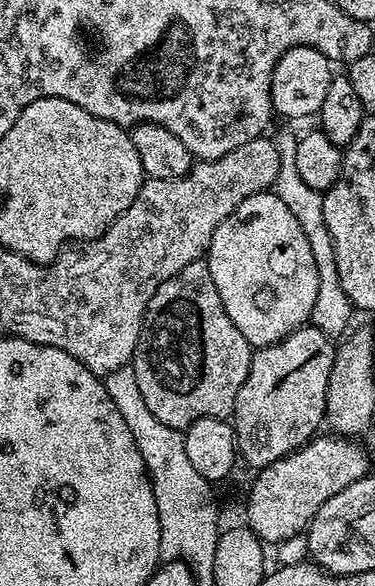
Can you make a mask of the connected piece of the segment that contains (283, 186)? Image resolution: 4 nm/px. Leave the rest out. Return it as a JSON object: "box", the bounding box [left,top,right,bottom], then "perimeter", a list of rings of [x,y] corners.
{"box":[273,132,353,334],"perimeter":[[[283,132],[280,136],[274,137],[275,144],[279,148],[280,166],[273,191],[281,198],[281,202],[285,202],[285,206],[289,206],[293,218],[297,218],[301,230],[307,236],[309,250],[313,250],[313,262],[317,266],[317,302],[313,302],[310,327],[328,334],[336,334],[335,332],[343,334],[352,327],[353,305],[349,294],[345,294],[345,290],[341,286],[341,278],[337,274],[337,258],[335,257],[333,238],[329,234],[329,226],[325,222],[324,193],[307,186],[304,179],[301,178],[301,174],[297,172],[297,166],[294,163],[296,139],[296,133],[291,132]]]}

